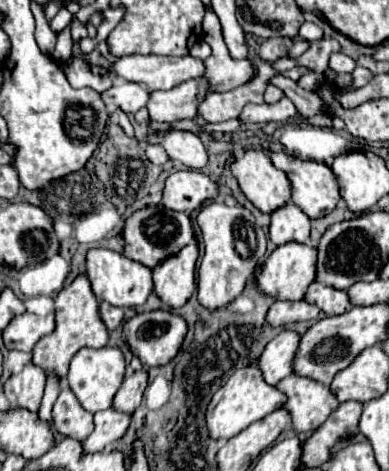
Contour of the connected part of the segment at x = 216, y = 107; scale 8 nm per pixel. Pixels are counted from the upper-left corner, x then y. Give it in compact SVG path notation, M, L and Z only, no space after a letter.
M258 55L254 63L258 68L258 76L252 82L248 82L246 86L238 86L230 92L210 92L206 96L206 100L200 104L200 116L206 122L222 122L222 120L238 118L242 108L250 102L264 104L264 90L270 78L278 76L280 72L276 72L272 64L263 61Z

